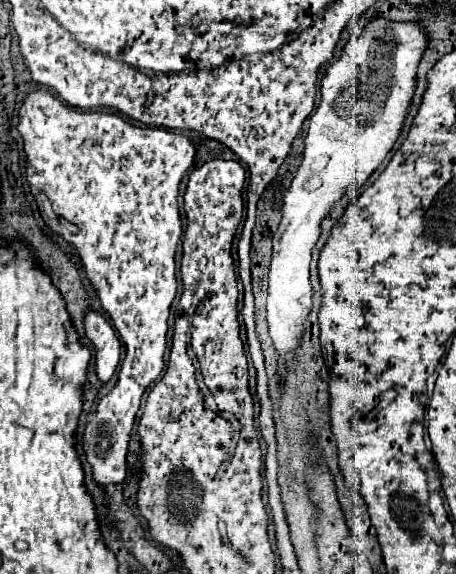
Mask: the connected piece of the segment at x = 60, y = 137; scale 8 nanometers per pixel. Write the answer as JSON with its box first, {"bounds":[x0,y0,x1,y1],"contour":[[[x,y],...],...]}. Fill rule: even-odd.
{"bounds":[19,90,195,486],"contour":[[[33,90],[19,110],[19,132],[27,152],[27,182],[37,202],[47,198],[51,212],[47,226],[63,236],[79,254],[87,278],[95,286],[103,310],[111,316],[121,340],[125,344],[125,360],[115,388],[99,400],[95,422],[85,428],[85,454],[93,466],[95,482],[109,486],[119,484],[127,476],[127,450],[129,434],[141,404],[143,392],[155,382],[165,366],[165,340],[169,308],[177,294],[175,278],[175,248],[183,234],[179,218],[179,184],[187,168],[193,164],[195,148],[187,136],[161,130],[139,128],[125,122],[117,114],[107,112],[81,112],[71,110],[67,104],[51,96],[47,90]]]}

